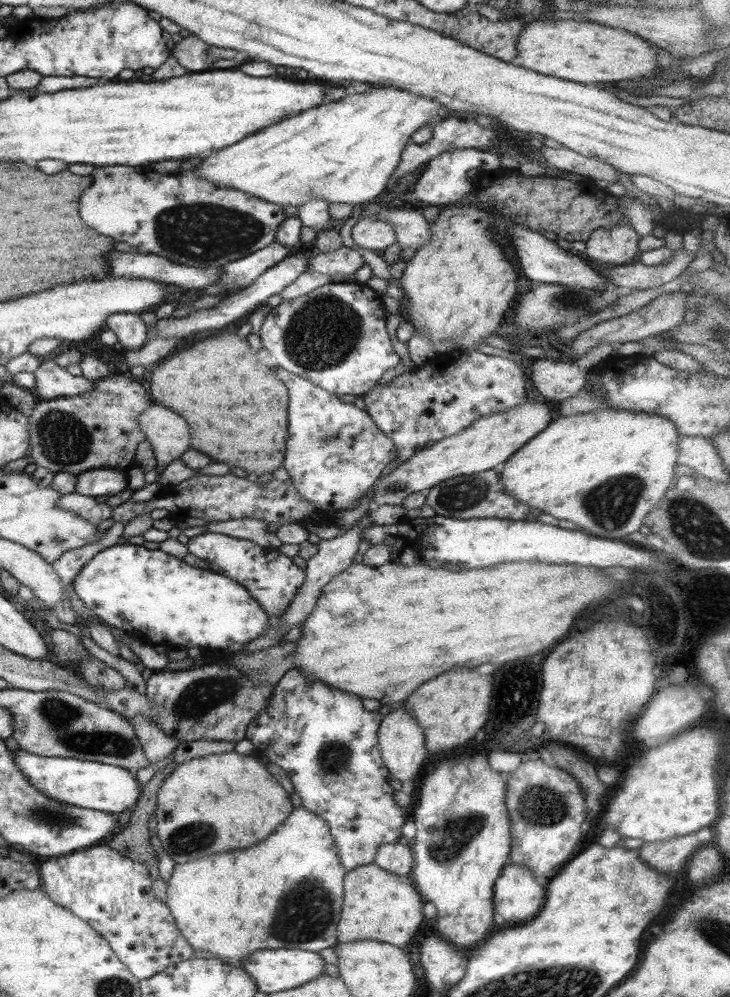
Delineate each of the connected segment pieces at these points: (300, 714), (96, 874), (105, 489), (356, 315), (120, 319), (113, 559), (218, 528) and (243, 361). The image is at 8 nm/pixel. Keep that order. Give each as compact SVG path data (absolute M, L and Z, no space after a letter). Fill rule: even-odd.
M292 667L277 682L268 708L264 708L250 722L245 736L254 744L254 754L266 756L268 763L278 764L288 773L303 807L326 820L346 872L374 862L378 845L396 843L402 837L400 828L404 824L407 808L393 800L394 789L388 783L392 774L380 756L377 736L382 719L379 711L362 708L362 700L358 696L326 686L316 678L306 678L306 673Z
M108 844L92 846L88 850L78 850L62 858L52 858L40 864L42 890L60 906L86 921L98 934L102 935L116 956L128 967L128 971L139 981L162 972L170 964L194 957L194 950L182 932L178 930L168 905L158 899L153 888L148 866L130 859L112 849Z
M97 468L76 475L75 492L84 496L116 496L127 487L125 470Z
M360 282L326 283L304 296L283 300L278 306L268 308L264 324L257 333L264 350L274 356L280 368L310 380L330 394L339 397L354 394L362 397L379 384L378 381L386 370L394 368L401 360L394 351L386 330L387 315L382 298L383 295L378 291Z
M122 312L110 316L105 323L104 329L110 329L117 335L117 342L126 351L140 350L148 341L149 332L144 320L138 314Z
M116 543L96 554L74 578L73 590L86 608L116 632L125 632L153 646L164 645L166 648L184 646L188 649L196 647L203 652L215 649L230 654L240 653L246 644L262 636L268 620L272 619L246 588L234 579L218 571L186 564L186 561L160 549L148 550L135 544Z
M244 518L242 520L212 521L206 524L207 533L224 534L239 540L248 540L261 548L278 549L282 542L267 530L264 520Z
M221 330L212 338L198 340L186 350L166 356L149 370L150 396L154 402L178 412L190 426L190 449L208 454L212 460L234 466L233 471L244 475L274 472L284 462L288 438L288 392L282 380L256 360L254 350L248 346L237 330Z

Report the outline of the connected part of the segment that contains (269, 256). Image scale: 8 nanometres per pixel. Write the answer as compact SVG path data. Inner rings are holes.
M275 240L274 243L257 250L255 253L224 264L222 267L224 274L214 283L225 285L226 291L222 295L247 287L266 270L284 260L284 257L290 256L294 249L294 247L284 246Z

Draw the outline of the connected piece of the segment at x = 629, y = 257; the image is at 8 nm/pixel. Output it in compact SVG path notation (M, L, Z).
M629 224L597 228L586 240L583 254L592 263L603 265L632 264L637 260L641 236Z

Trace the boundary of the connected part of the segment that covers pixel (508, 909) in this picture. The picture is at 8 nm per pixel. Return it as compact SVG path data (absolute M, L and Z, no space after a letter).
M510 862L502 868L502 872L493 886L493 909L497 920L504 920L506 926L522 926L522 924L530 922L536 916L534 912L542 910L542 904L544 904L542 896L544 896L544 890L532 871L528 870L526 866Z

